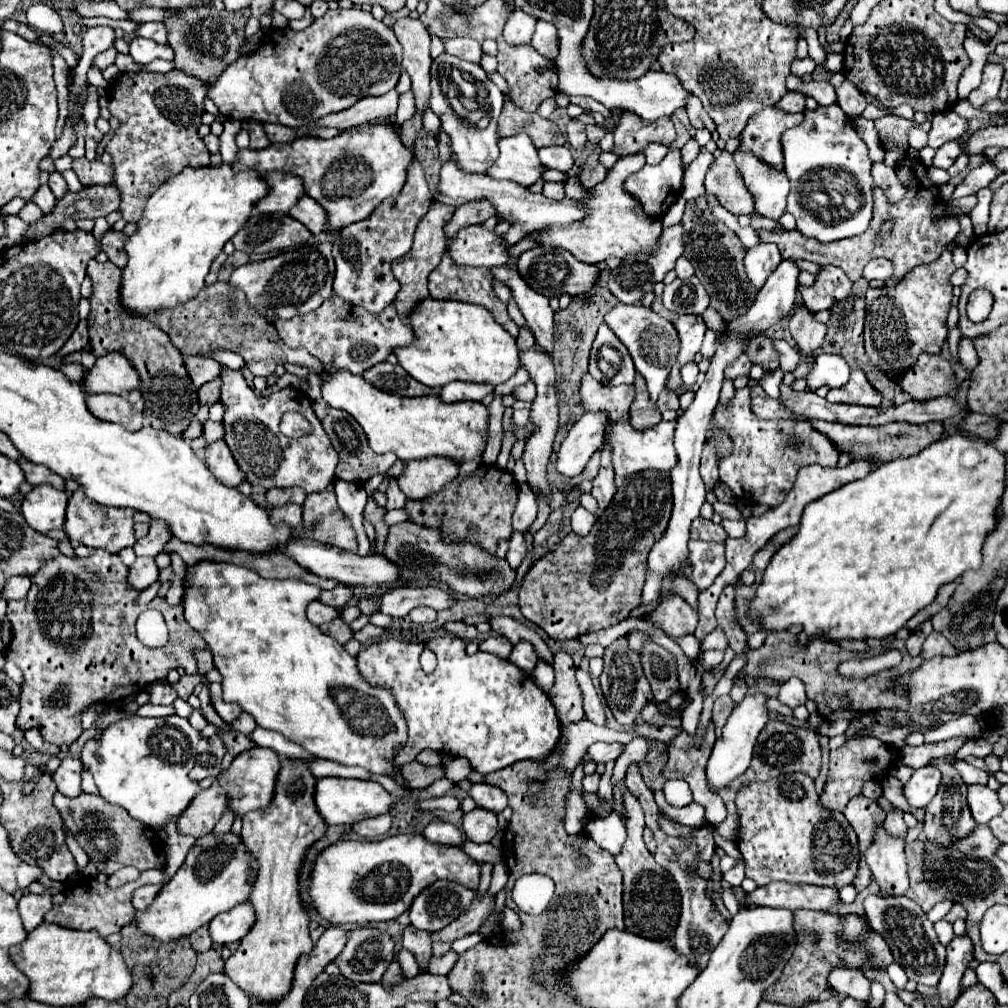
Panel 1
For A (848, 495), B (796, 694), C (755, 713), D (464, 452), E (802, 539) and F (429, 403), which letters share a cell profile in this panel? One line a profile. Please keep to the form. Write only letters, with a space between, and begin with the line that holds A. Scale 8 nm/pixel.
A E
B
C
D F

